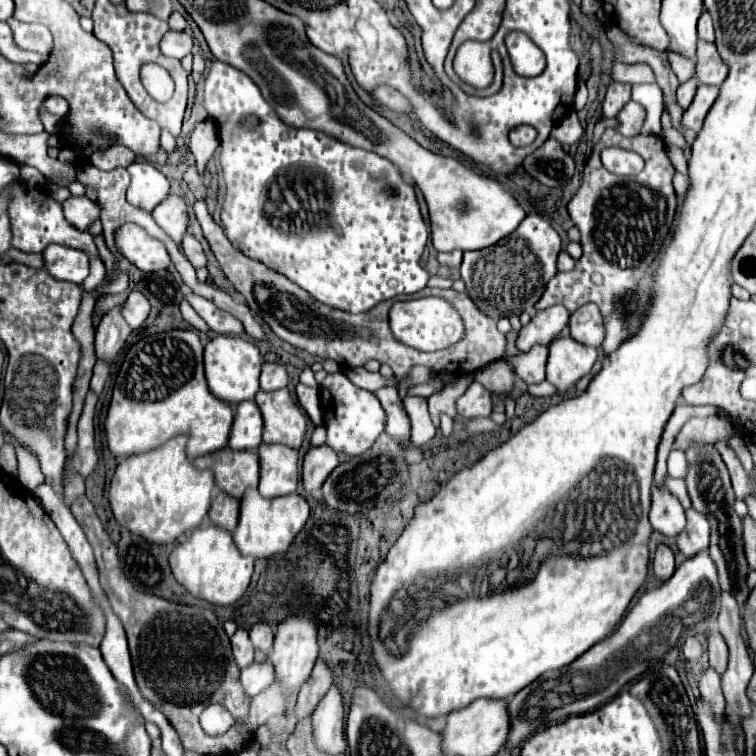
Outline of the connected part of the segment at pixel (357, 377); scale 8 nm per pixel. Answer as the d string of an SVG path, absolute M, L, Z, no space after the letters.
M366 368L346 370L346 376L348 376L356 386L360 386L360 388L364 388L364 390L370 390L370 392L374 392L374 390L378 390L378 388L382 388L382 386L396 386L396 378L386 380L386 378L382 378L380 374L368 372Z

